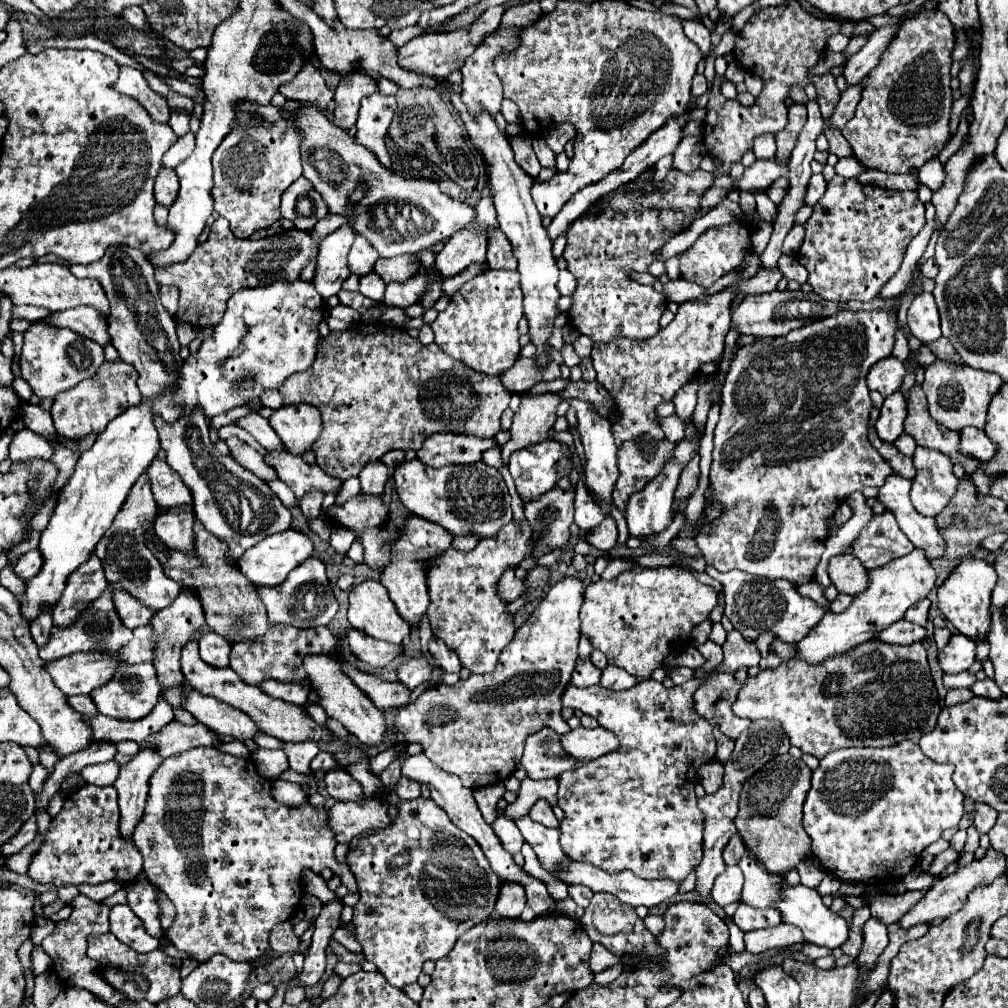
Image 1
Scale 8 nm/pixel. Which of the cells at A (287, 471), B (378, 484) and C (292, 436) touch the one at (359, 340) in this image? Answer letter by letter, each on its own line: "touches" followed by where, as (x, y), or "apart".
A: touches (327, 473)
B: touches (366, 464)
C: touches (320, 417)

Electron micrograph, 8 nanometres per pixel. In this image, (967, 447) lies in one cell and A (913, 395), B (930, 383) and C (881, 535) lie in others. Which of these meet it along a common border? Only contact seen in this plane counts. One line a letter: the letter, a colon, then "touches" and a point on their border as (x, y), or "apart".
A: touches (964, 454)
B: touches (972, 426)
C: apart

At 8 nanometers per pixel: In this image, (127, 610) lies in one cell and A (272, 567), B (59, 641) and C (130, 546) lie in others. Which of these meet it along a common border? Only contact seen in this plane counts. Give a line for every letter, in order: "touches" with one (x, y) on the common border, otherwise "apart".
A: apart
B: touches (116, 612)
C: touches (134, 595)

